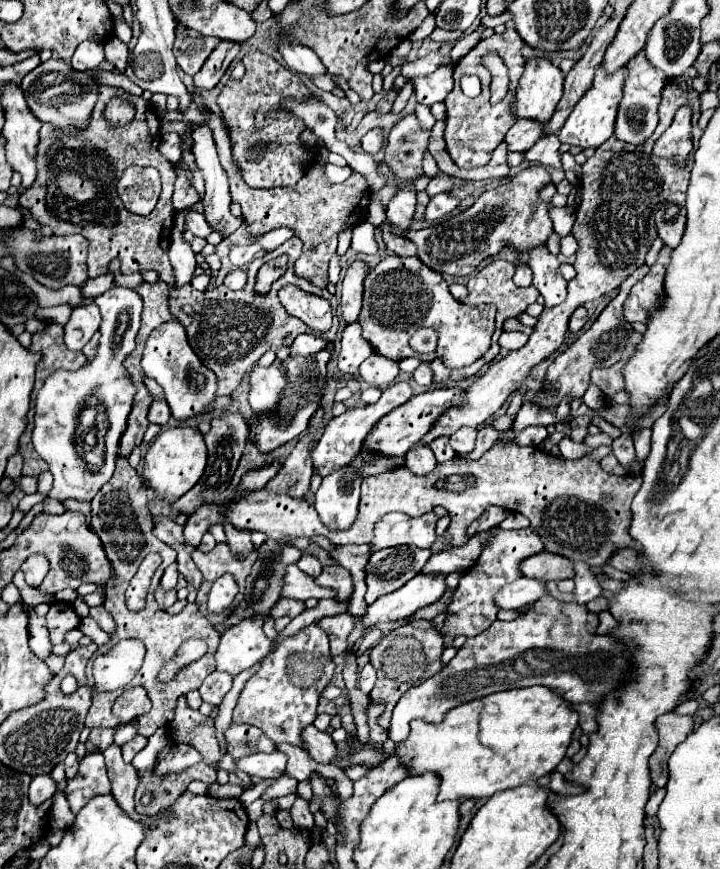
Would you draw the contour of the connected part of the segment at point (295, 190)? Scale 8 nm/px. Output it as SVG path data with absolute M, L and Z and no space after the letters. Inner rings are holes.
M192 102L185 110L179 107L169 111L165 109L163 117L166 122L176 121L176 114L182 114L182 120L194 124L205 122L213 133L219 161L223 163L223 169L229 175L231 183L231 195L233 201L241 205L243 209L243 219L247 223L247 233L257 239L267 231L273 231L277 227L289 227L301 241L303 241L303 253L295 261L295 275L307 279L309 283L317 287L327 287L327 267L331 257L335 255L337 249L337 237L341 231L351 229L367 219L367 205L369 205L369 185L367 181L359 175L353 173L345 183L333 185L327 181L323 167L325 165L315 165L313 171L309 171L297 185L293 187L275 187L275 189L251 189L247 183L241 181L239 171L233 163L231 147L227 141L227 129L220 116L210 113Z

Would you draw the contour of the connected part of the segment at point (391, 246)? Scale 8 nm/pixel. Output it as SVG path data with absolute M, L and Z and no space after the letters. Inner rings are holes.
M381 225L381 231L383 231L383 239L387 243L387 249L391 253L395 253L397 257L413 257L416 255L416 245L403 239L403 237L393 237L393 235L387 235L387 225Z

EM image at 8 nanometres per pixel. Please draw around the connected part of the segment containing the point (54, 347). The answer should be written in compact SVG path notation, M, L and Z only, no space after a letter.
M47 323L47 327L41 333L33 333L29 351L39 353L39 365L37 365L37 381L33 387L33 393L41 389L45 379L55 369L79 369L83 363L87 363L87 357L81 351L69 351L63 343L63 327L57 323Z

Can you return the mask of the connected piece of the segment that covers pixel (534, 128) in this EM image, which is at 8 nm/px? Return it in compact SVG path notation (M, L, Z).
M515 121L515 125L505 133L507 151L527 151L537 139L539 131L543 129L543 123L531 123L531 121Z

